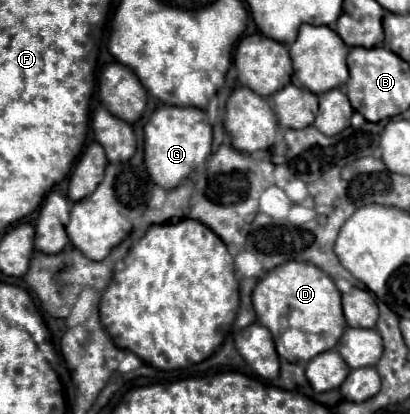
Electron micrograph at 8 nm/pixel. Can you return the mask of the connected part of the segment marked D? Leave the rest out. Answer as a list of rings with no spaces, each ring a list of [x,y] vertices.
[[[289,261],[267,271],[253,289],[253,307],[259,323],[271,331],[279,357],[291,363],[307,363],[319,353],[333,349],[347,327],[341,311],[341,293],[333,279],[305,261]]]

